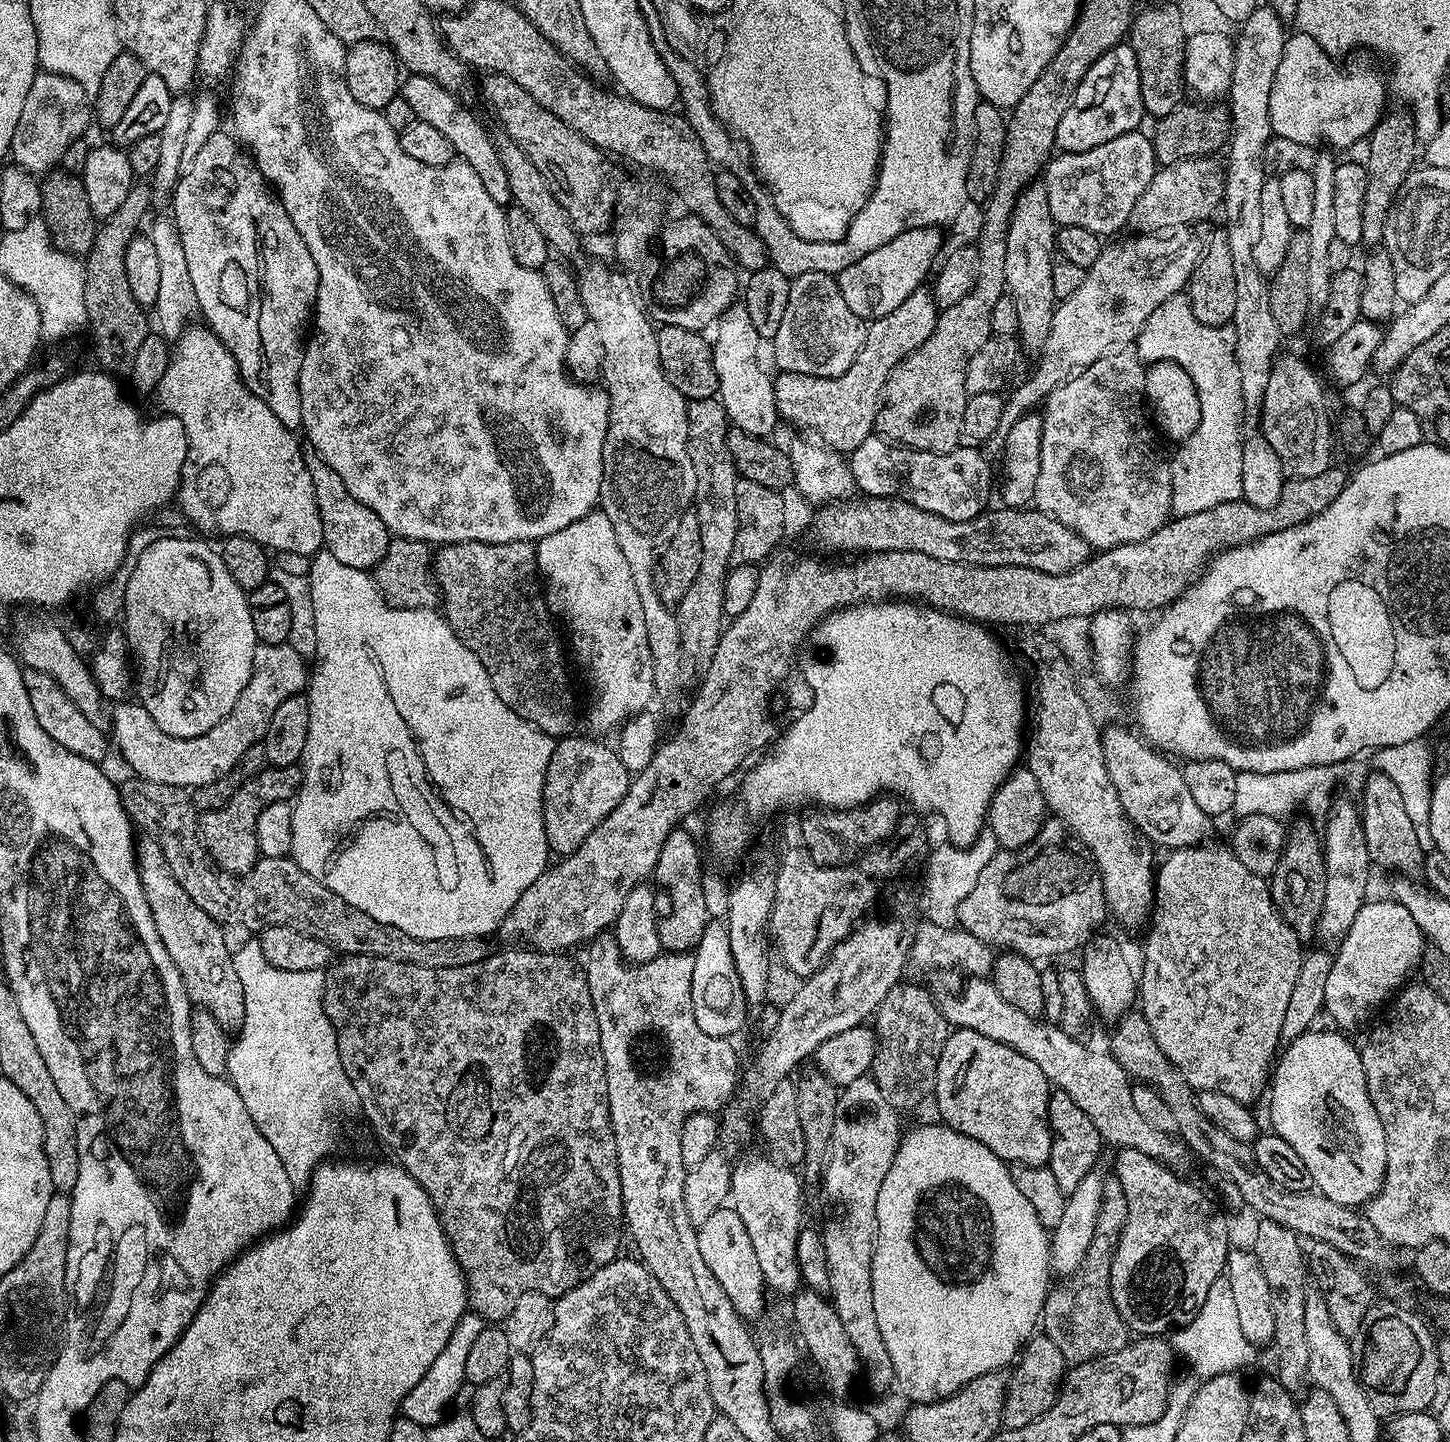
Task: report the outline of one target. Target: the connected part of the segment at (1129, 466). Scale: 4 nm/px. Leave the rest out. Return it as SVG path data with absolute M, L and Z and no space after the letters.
M1113 350L1108 353L1107 356L1098 358L1098 362L1094 362L1088 368L1083 368L1081 372L1077 372L1075 376L1071 376L1065 384L1059 384L1054 391L1049 394L1047 400L1042 405L1042 415L1044 418L1044 426L1042 428L1042 462L1040 463L1040 469L1038 470L1038 486L1034 486L1034 508L1035 511L1045 512L1050 518L1054 518L1058 522L1062 522L1062 526L1070 526L1070 530L1077 532L1080 537L1085 540L1094 550L1103 550L1105 548L1116 548L1120 544L1129 544L1130 542L1138 542L1139 540L1145 540L1150 538L1150 534L1157 532L1163 524L1168 523L1170 519L1170 513L1172 510L1172 465L1167 455L1163 456L1160 453L1160 448L1156 445L1156 440L1152 437L1152 432L1148 429L1148 416L1144 413L1146 409L1146 397L1144 394L1144 377L1146 375L1146 365L1143 360L1139 360L1136 357L1135 351L1132 350Z

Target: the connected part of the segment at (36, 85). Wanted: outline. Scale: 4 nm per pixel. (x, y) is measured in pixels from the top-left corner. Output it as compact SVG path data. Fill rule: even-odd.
M37 71L26 94L18 126L14 130L10 149L11 163L33 174L53 171L63 161L66 146L85 135L88 120L90 124L90 104L78 82L74 82L71 76Z

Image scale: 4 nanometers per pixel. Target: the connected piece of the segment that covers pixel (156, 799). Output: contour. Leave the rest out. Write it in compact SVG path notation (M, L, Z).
M131 778L125 784L119 785L120 801L128 811L128 818L133 825L144 827L147 835L153 836L162 846L162 854L166 854L166 862L170 862L170 870L174 870L174 878L194 898L194 906L202 906L210 918L214 918L221 926L241 924L244 928L269 928L270 926L290 926L290 930L298 930L302 934L310 934L310 938L318 938L326 942L340 954L353 956L380 956L384 960L401 960L404 964L417 964L427 968L461 968L467 964L477 964L490 955L489 941L484 938L469 938L467 940L414 940L402 934L397 928L387 928L379 924L370 914L362 914L354 906L342 902L338 894L326 890L322 882L310 878L306 870L298 867L288 856L261 856L255 866L245 876L239 878L223 871L214 870L213 861L206 851L198 835L198 813L192 797L185 789L166 786L158 782L150 782L139 778Z

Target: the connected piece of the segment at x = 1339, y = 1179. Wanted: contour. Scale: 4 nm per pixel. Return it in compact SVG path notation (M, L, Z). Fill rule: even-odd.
M1316 1031L1303 1032L1298 1038L1287 1041L1286 1047L1275 1063L1270 1076L1270 1087L1266 1092L1268 1116L1272 1119L1271 1131L1286 1142L1290 1142L1298 1158L1306 1162L1306 1170L1310 1170L1315 1191L1330 1198L1330 1202L1356 1208L1367 1205L1369 1200L1373 1200L1384 1184L1386 1130L1382 1130L1378 1110L1374 1110L1374 1102L1370 1102L1366 1074L1362 1070L1360 1048L1352 1045L1344 1037L1347 1035L1343 1031Z

